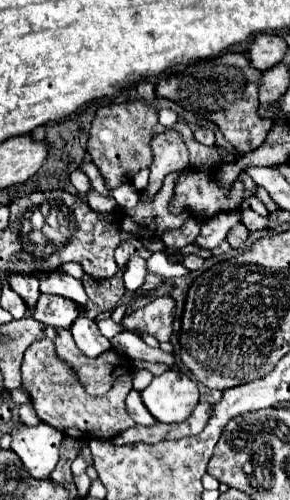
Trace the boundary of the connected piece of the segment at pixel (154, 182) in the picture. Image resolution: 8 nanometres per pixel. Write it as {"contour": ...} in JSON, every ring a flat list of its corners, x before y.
{"contour":[[165,130,151,138,153,162,149,166,151,178,145,192,141,192,141,200,151,200,153,194,161,188,163,178,171,172,179,172,189,164,187,146,177,130]]}

